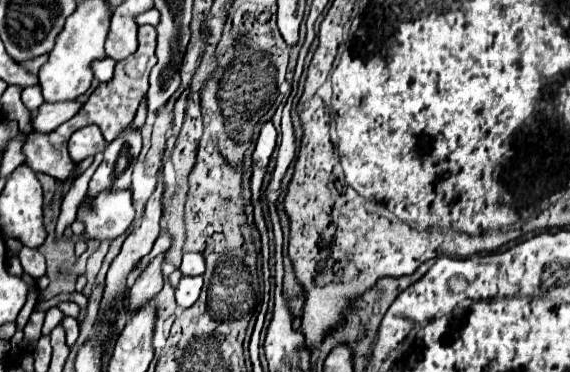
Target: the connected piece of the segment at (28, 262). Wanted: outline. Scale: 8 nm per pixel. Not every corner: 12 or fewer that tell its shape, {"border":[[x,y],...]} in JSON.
{"border":[[37,249],[19,251],[23,271],[33,279],[45,275],[45,257]]}

